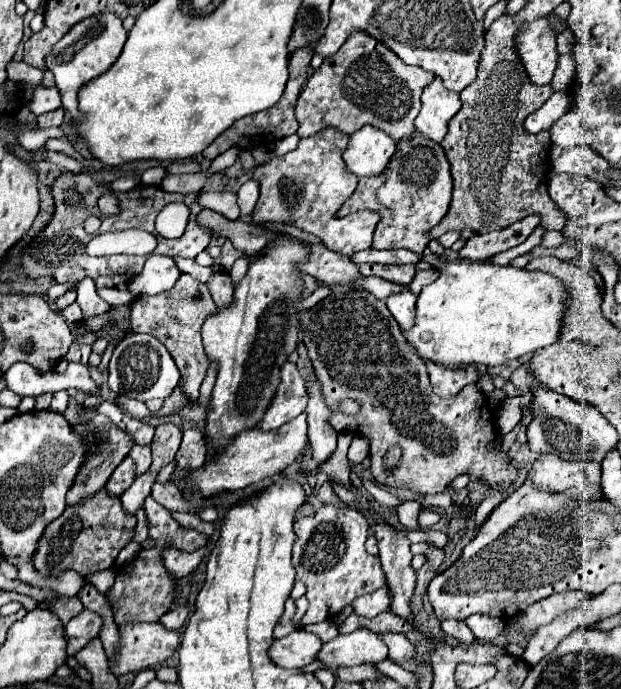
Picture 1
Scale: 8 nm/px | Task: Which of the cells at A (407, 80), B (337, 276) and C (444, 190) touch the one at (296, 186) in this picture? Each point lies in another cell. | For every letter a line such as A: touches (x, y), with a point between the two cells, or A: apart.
A: touches (326, 127)
B: touches (334, 251)
C: touches (358, 211)

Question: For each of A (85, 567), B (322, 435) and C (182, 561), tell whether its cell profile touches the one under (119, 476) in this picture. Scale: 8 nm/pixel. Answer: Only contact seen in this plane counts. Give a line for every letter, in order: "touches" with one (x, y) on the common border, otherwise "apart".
A: touches (109, 494)
B: apart
C: apart

